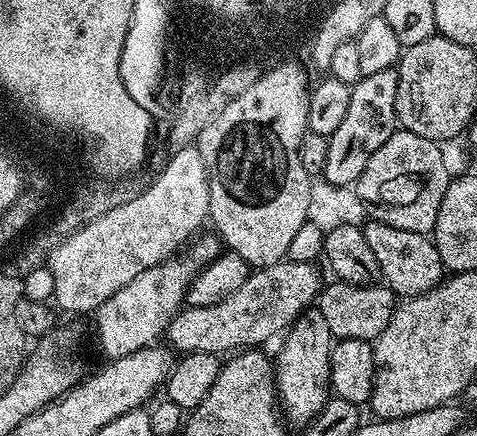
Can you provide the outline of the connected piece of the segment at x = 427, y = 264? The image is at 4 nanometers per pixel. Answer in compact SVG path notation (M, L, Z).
M369 219L366 222L363 225L365 238L367 244L371 246L372 253L375 254L375 263L379 263L381 268L380 276L398 298L419 296L421 293L431 291L446 279L447 270L440 261L432 236L415 231L403 231L382 221Z

